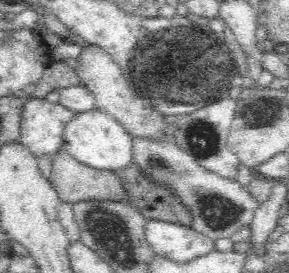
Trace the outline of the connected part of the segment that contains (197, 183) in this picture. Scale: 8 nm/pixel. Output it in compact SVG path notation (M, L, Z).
M131 136L130 143L132 143L133 162L142 167L150 178L172 186L182 203L190 207L194 216L191 228L196 232L216 241L218 238L230 238L237 230L252 222L259 203L237 180L206 170L206 167L194 162L191 154L184 152L170 140Z

